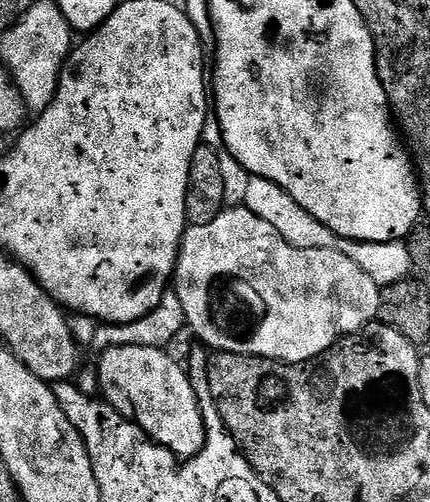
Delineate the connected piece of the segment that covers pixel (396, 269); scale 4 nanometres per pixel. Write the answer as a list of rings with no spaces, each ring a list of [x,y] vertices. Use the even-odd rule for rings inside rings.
[[[251,177],[244,205],[250,212],[257,214],[257,218],[265,218],[265,222],[269,222],[269,226],[273,226],[273,230],[277,230],[277,234],[281,234],[281,238],[285,238],[285,242],[289,242],[289,246],[301,250],[336,248],[337,251],[353,258],[353,262],[357,262],[357,266],[361,266],[361,270],[365,270],[365,274],[369,274],[369,278],[373,278],[373,282],[377,282],[381,286],[401,282],[411,275],[409,250],[403,240],[390,240],[389,242],[340,240],[337,234],[333,234],[333,230],[329,230],[329,226],[317,222],[317,218],[313,218],[313,214],[309,214],[309,210],[305,210],[298,202],[293,202],[293,198],[289,198],[289,194],[285,194],[285,190],[281,190],[281,186],[269,182],[265,178]]]

